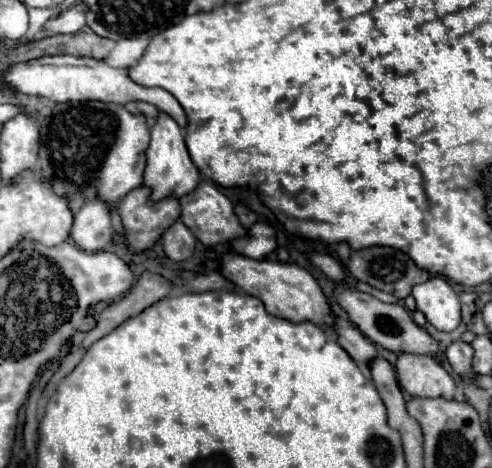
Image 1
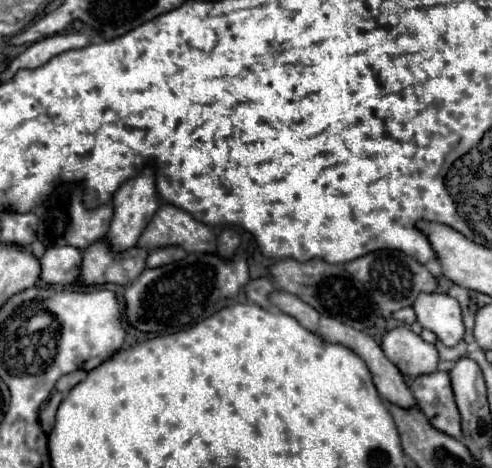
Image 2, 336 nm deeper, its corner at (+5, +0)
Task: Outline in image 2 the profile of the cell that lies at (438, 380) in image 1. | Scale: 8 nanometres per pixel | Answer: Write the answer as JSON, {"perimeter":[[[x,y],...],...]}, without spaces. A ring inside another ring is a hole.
{"perimeter":[[[405,326],[389,330],[381,340],[381,348],[403,376],[423,376],[437,370],[439,352],[435,344],[427,344]]]}

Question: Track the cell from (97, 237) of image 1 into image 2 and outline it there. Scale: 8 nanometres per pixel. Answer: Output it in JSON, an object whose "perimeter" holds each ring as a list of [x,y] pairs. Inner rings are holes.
{"perimeter":[[[51,246],[41,256],[41,280],[47,284],[71,284],[81,272],[83,252],[75,246]]]}

